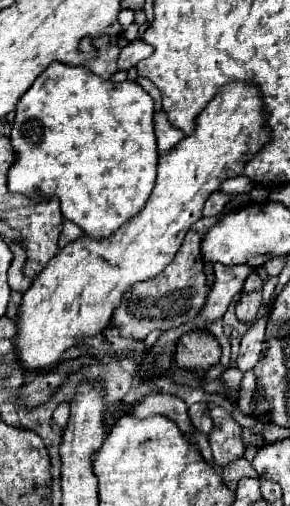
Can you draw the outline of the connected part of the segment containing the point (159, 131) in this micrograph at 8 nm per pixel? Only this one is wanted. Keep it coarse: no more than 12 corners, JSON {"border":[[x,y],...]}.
{"border":[[162,109],[154,111],[160,153],[170,151],[184,133],[170,125]]}

